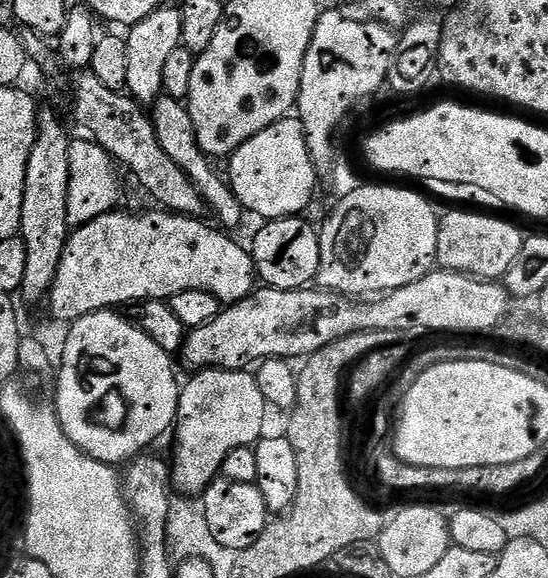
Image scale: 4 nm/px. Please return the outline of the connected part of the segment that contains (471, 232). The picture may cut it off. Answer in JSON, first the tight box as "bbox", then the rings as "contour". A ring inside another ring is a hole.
{"bbox":[437,210,523,280],"contour":[[[469,210],[442,213],[437,223],[437,266],[454,270],[456,274],[468,274],[470,278],[501,280],[504,279],[507,268],[515,264],[515,256],[519,256],[522,241],[523,233],[521,234],[520,228],[501,218],[492,218],[489,214],[472,214]]]}

